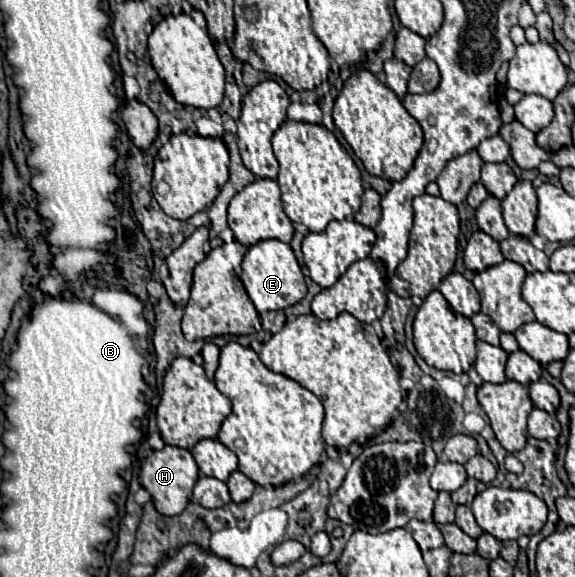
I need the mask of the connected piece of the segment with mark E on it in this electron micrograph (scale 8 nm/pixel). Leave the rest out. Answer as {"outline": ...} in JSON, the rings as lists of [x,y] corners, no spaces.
{"outline":[[[262,240],[252,248],[248,248],[248,254],[242,260],[240,278],[258,312],[284,310],[306,296],[304,274],[294,256],[294,250],[290,248],[290,244],[284,244],[280,240]]]}

